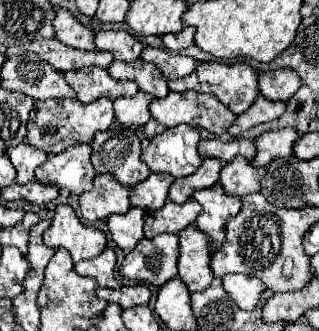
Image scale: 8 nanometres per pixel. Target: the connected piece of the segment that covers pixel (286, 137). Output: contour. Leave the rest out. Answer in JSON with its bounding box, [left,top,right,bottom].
[251,128,299,166]

